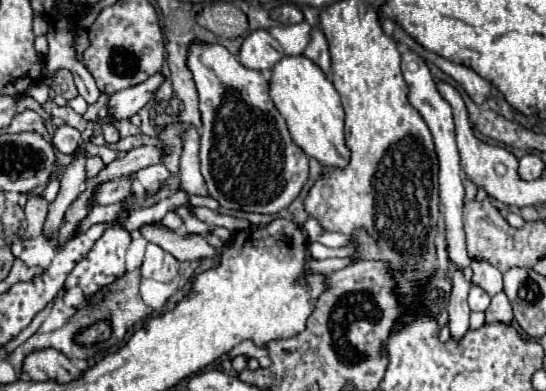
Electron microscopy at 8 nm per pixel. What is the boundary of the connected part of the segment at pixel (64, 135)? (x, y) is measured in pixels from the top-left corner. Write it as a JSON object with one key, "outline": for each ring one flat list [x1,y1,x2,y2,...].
{"outline":[[63,124,63,126,59,126,59,128,55,130,55,134,53,134,53,146,55,146,59,152,63,152,63,154,73,154,73,152,77,152,79,144,81,144,81,132,79,132,77,128,73,128,73,126]]}

